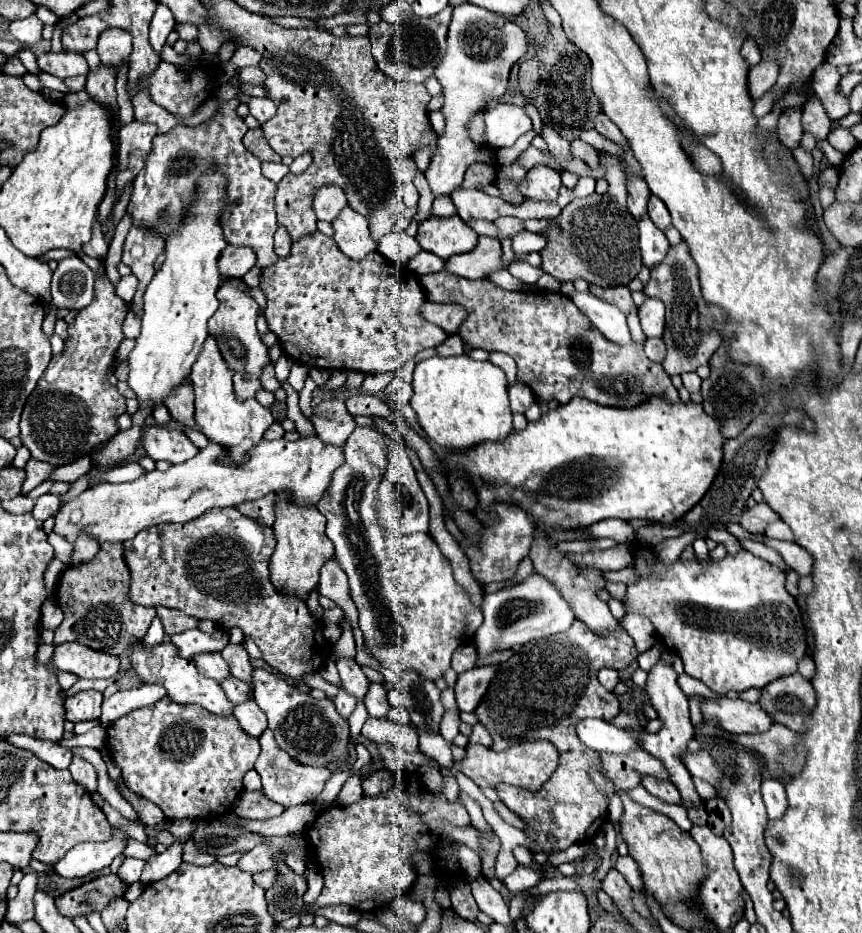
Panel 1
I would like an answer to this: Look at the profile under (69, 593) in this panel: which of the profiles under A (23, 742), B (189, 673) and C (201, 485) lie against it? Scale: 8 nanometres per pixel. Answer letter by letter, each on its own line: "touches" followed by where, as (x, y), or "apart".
A: apart
B: touches (130, 642)
C: touches (112, 542)

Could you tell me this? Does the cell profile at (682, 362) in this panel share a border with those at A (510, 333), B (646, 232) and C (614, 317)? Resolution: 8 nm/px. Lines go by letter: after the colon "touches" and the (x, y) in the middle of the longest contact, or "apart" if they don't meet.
A: touches (664, 370)
B: touches (663, 259)
C: apart

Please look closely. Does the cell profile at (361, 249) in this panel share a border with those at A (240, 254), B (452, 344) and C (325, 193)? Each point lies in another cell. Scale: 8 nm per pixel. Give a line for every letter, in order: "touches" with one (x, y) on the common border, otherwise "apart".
A: apart
B: apart
C: touches (339, 212)

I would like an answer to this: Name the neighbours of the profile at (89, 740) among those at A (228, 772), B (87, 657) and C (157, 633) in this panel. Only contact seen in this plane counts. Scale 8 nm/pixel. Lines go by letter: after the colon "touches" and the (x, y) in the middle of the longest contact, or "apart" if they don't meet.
A: touches (106, 737)
B: apart
C: apart

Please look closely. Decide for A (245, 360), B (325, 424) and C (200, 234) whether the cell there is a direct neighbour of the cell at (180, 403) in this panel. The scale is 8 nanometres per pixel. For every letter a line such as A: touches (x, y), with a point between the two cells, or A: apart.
A: apart
B: apart
C: touches (174, 392)

